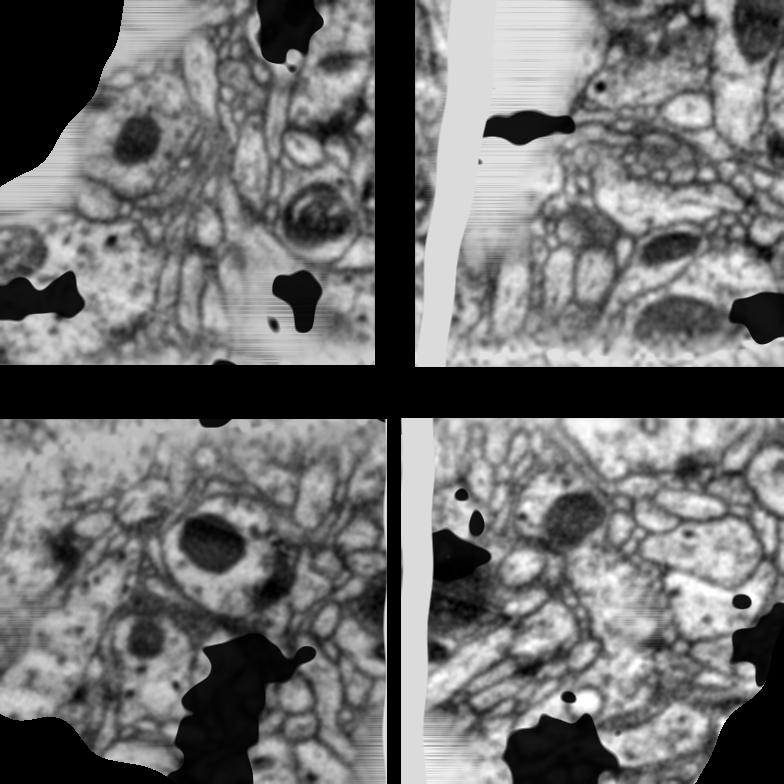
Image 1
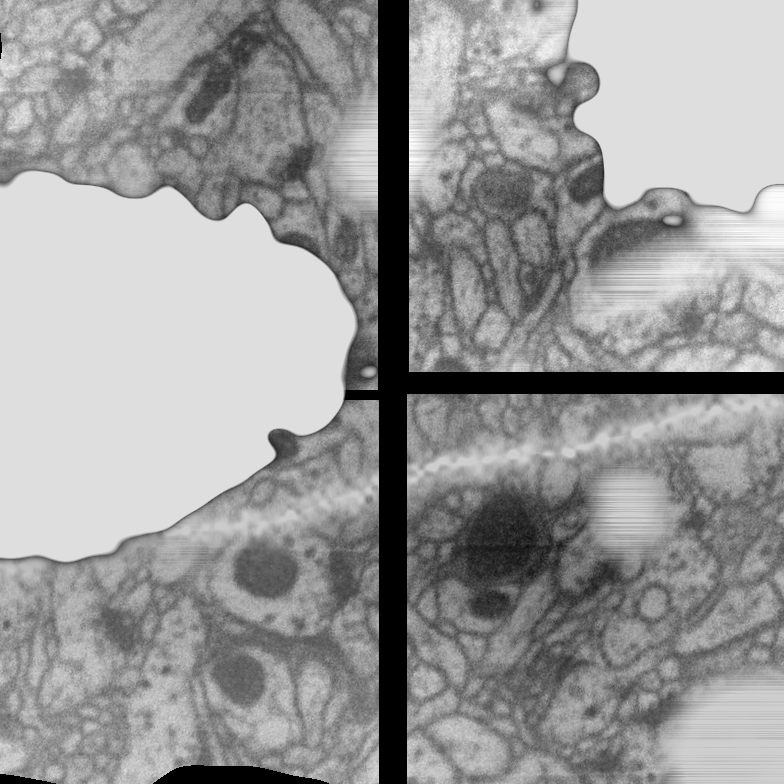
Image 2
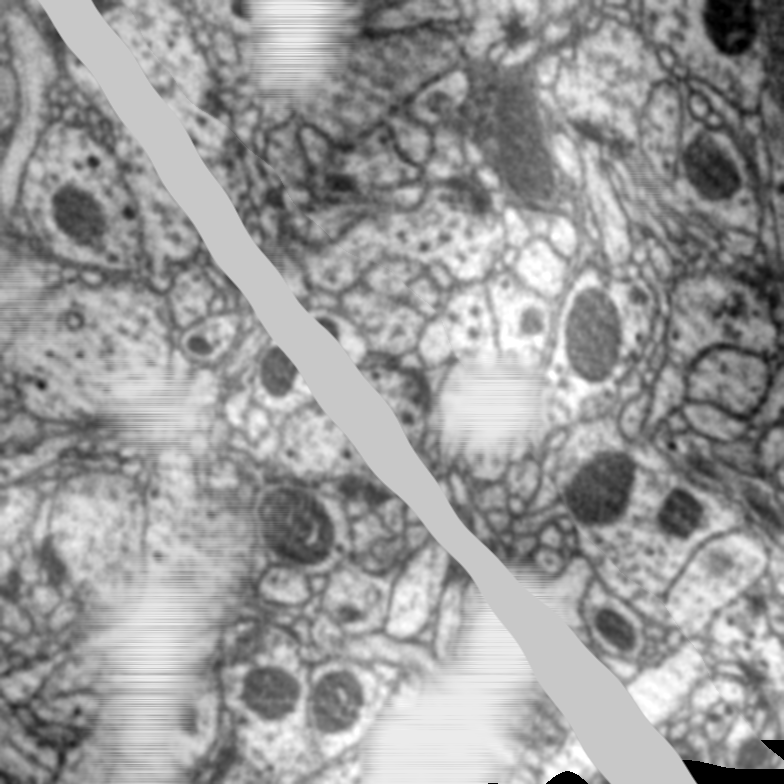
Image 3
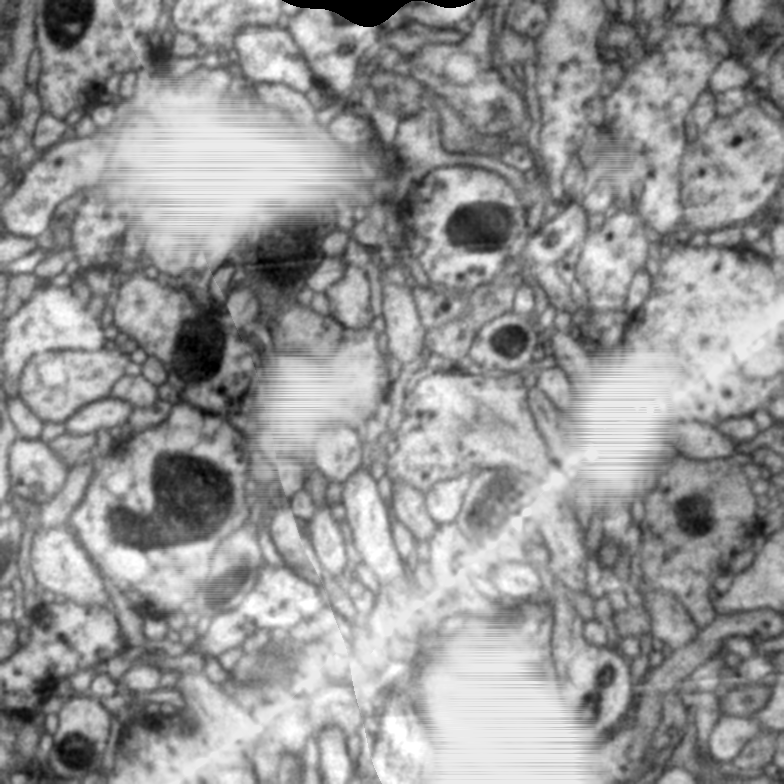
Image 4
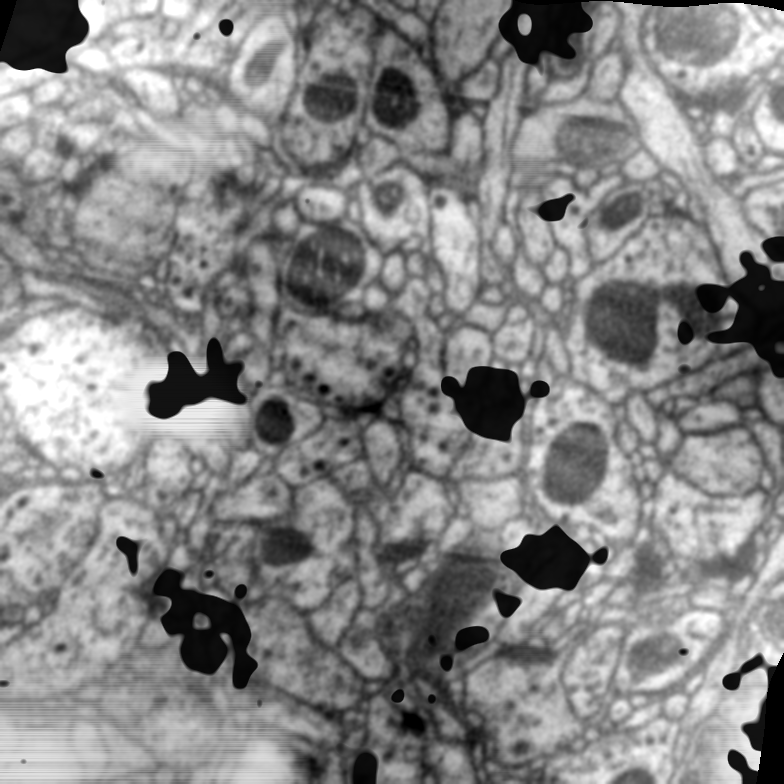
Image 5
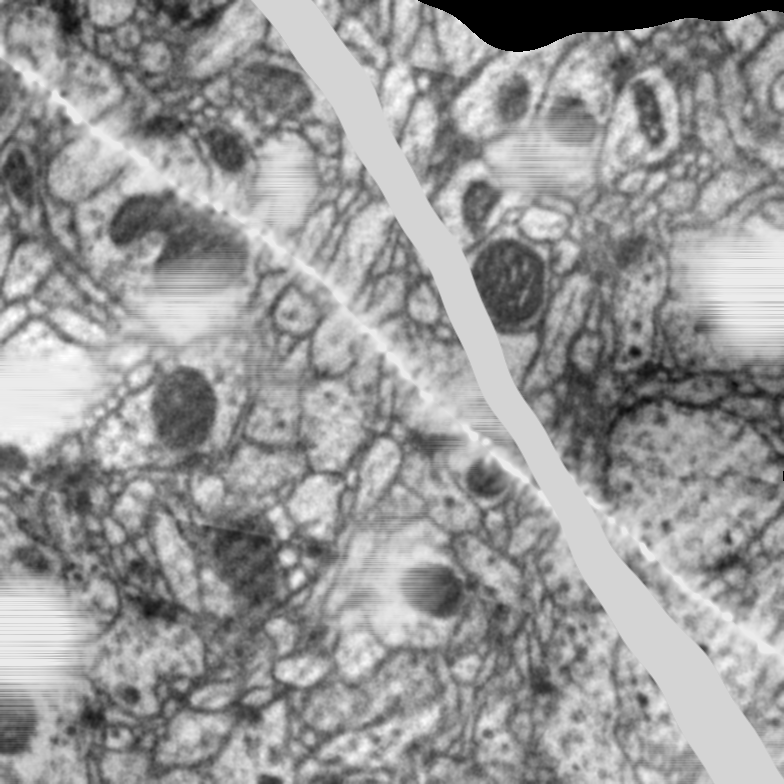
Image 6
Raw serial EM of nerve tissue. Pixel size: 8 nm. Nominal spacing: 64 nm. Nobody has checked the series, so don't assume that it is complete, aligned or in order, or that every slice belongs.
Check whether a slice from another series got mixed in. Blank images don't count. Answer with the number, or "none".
none

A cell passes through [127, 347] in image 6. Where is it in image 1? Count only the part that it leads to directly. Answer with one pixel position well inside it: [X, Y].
[654, 519]

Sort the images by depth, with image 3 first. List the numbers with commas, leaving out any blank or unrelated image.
3, 5, 6, 4, 1, 2

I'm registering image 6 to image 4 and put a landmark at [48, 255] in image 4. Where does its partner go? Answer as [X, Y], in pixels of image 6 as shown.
[15, 483]

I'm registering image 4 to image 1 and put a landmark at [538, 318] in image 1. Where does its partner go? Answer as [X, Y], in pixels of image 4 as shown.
[332, 491]

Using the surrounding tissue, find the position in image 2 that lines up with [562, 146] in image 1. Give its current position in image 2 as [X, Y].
[462, 120]

